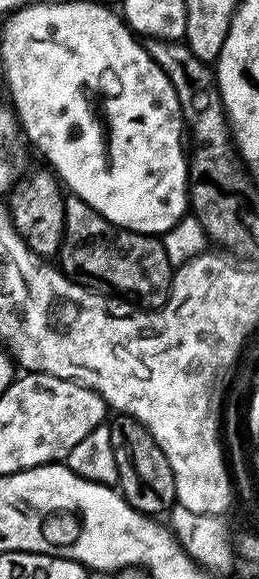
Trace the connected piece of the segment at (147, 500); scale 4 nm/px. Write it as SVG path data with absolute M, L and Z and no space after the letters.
M121 414L113 418L115 420L111 419L109 425L112 434L112 450L116 454L117 487L122 497L145 516L158 518L169 513L178 495L176 478L172 474L172 466L168 466L168 458L164 458L164 450L160 450L156 438L152 438L150 431L136 418Z

